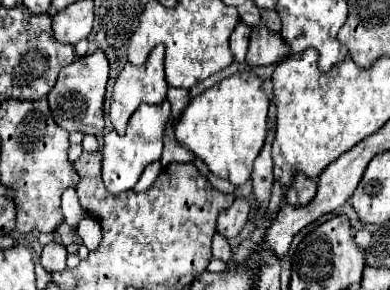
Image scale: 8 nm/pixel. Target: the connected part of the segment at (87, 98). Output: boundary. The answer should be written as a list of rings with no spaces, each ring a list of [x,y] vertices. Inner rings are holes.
[[[95,51],[85,57],[77,57],[69,67],[63,67],[55,87],[49,91],[49,107],[55,123],[65,131],[81,131],[89,135],[99,135],[105,127],[103,121],[103,97],[109,79],[109,63],[103,51]]]

